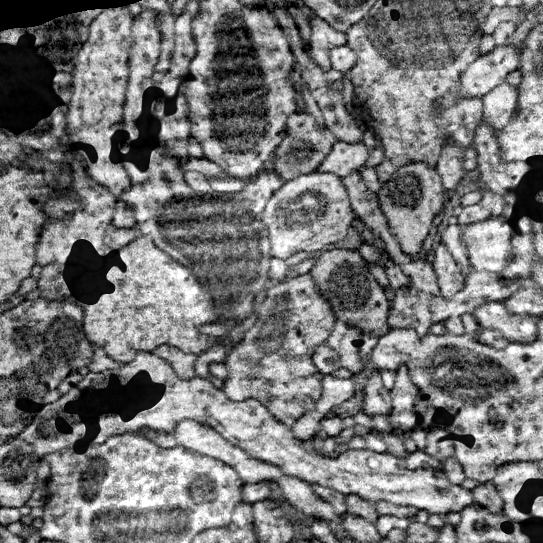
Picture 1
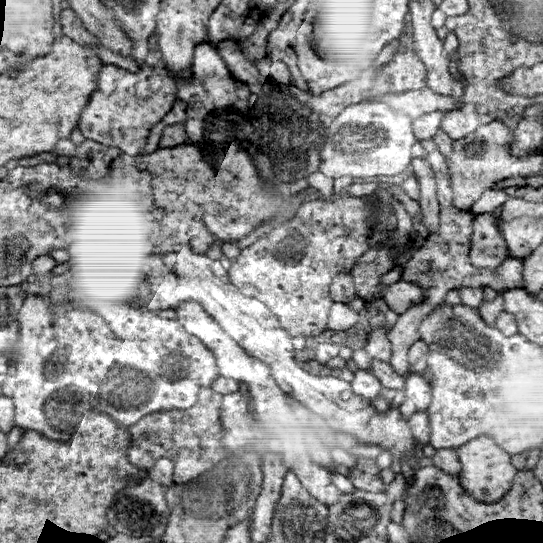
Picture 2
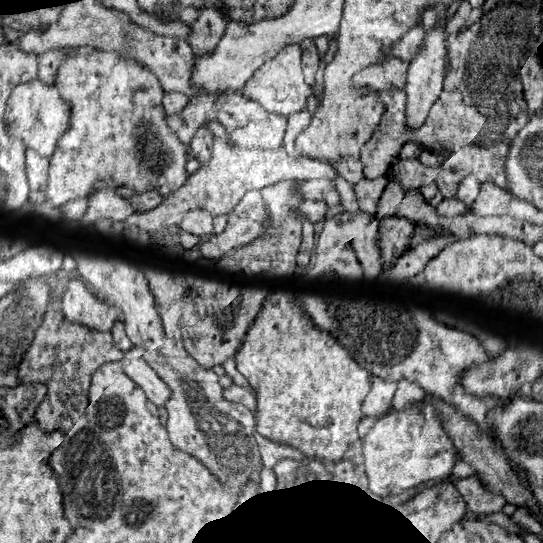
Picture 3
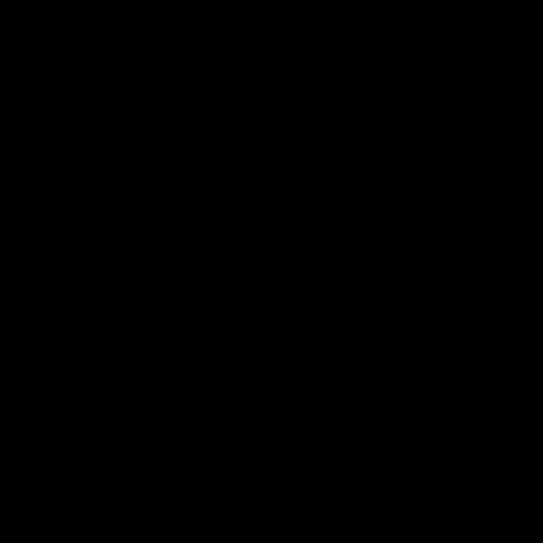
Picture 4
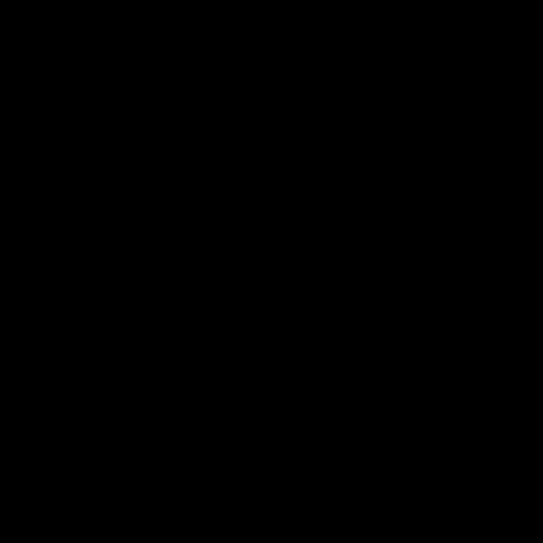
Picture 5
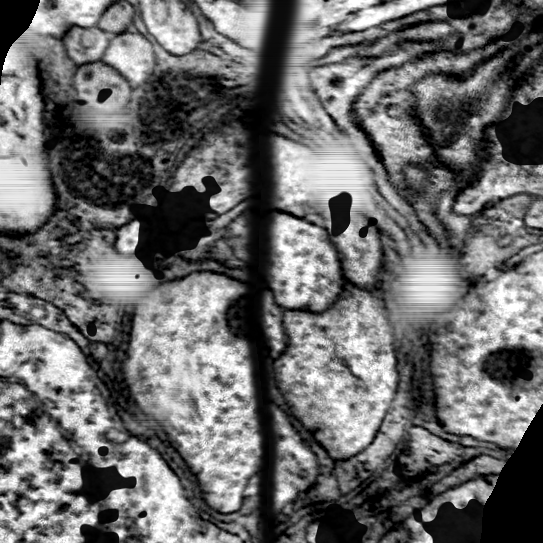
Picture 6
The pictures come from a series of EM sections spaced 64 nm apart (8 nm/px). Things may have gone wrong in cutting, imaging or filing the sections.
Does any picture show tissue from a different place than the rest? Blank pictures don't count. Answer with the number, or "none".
6

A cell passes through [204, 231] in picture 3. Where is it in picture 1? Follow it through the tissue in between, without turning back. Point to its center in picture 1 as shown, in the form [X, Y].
[531, 402]

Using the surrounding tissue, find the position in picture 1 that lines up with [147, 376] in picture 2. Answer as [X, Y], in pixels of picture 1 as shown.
[175, 511]

